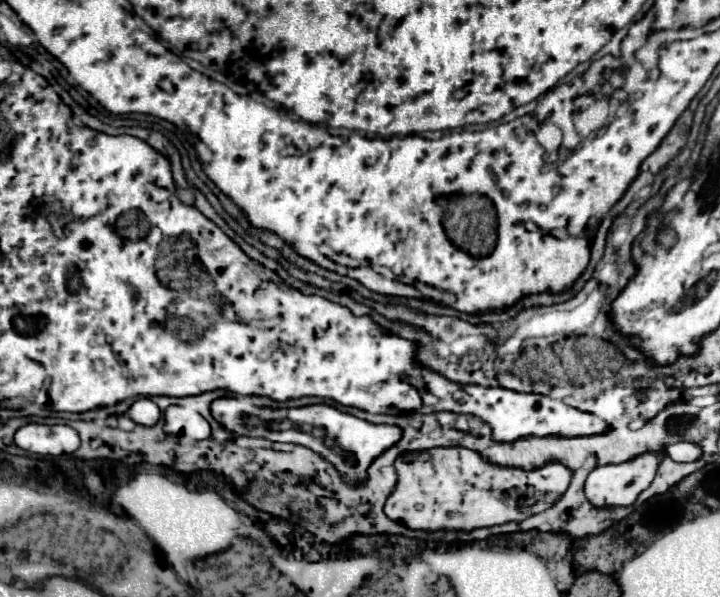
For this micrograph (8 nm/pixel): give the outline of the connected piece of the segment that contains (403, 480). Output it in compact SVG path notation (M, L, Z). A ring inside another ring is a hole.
M434 448L428 454L422 452L422 460L404 462L402 458L396 458L394 466L398 472L398 484L384 506L384 512L390 520L402 522L412 530L474 530L482 526L496 526L510 520L522 520L550 508L552 502L546 502L544 496L554 492L556 498L560 498L572 480L568 468L562 470L562 474L556 472L556 466L538 470L504 468L494 466L482 458L458 460L458 450L454 448L452 452L454 454L442 448ZM520 494L536 498L536 506L524 512L512 506L510 502L514 502L514 498Z

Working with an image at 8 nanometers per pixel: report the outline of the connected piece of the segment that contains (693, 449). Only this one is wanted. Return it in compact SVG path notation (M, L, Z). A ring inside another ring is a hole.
M690 442L670 444L670 446L666 446L666 450L662 450L662 454L670 456L676 462L692 462L692 460L698 460L702 456L700 448L696 444L690 444Z

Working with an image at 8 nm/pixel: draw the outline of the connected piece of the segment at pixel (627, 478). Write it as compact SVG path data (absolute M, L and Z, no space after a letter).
M638 454L638 458L632 458L630 462L620 462L620 464L606 464L606 466L596 466L588 480L586 480L586 498L594 506L630 506L638 498L642 490L650 486L654 480L654 474L658 470L658 458L662 454Z

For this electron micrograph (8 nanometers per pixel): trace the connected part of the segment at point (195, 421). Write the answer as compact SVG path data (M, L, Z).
M168 406L164 412L166 434L180 434L192 440L204 440L210 436L210 424L198 414L182 406Z

